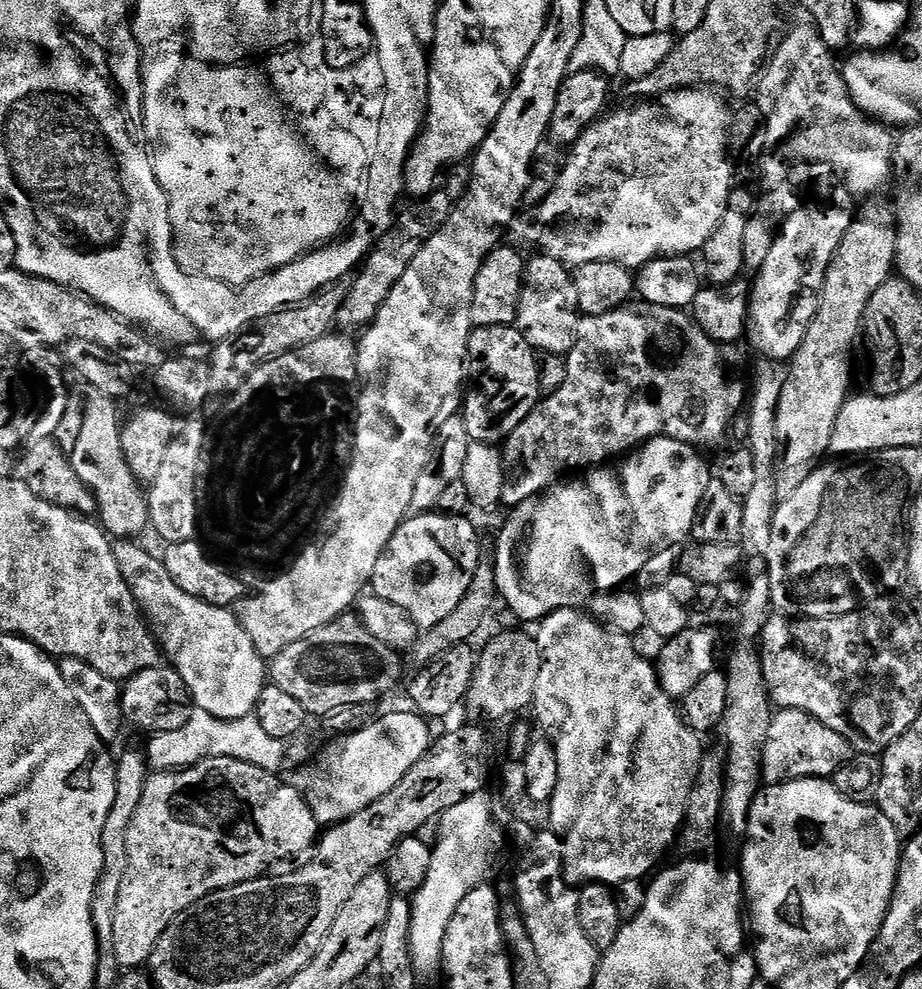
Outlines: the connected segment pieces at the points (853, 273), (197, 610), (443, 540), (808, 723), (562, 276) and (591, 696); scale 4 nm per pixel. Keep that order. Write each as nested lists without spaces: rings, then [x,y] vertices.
[[[884,198],[861,203],[864,205],[860,212],[858,208],[850,230],[846,230],[826,270],[818,310],[780,388],[780,404],[776,408],[776,491],[784,498],[794,494],[829,455],[839,412],[853,391],[852,343],[861,339],[864,312],[870,306],[870,298],[874,298],[874,290],[889,280],[896,267],[896,213],[891,203],[880,199]]]
[[[115,539],[114,556],[165,659],[186,682],[193,705],[225,721],[251,715],[268,682],[268,666],[240,620],[231,609],[216,607],[186,594],[170,577],[163,559],[136,543],[131,539]]]
[[[439,510],[409,515],[390,538],[382,558],[378,558],[378,566],[374,566],[371,591],[378,598],[400,606],[417,629],[438,626],[470,590],[482,553],[480,536],[468,519],[467,515],[447,515]]]
[[[779,709],[770,722],[770,731],[766,733],[766,746],[762,750],[763,783],[785,784],[788,780],[814,780],[831,778],[835,772],[854,755],[854,749],[842,734],[822,726],[818,718],[802,710]]]
[[[536,254],[533,257],[524,266],[524,282],[520,285],[514,327],[537,353],[549,352],[552,356],[563,357],[572,349],[572,343],[576,340],[576,321],[582,315],[572,272],[565,264],[549,256]]]
[[[579,607],[563,608],[552,612],[539,621],[538,630],[535,629],[536,645],[540,651],[540,669],[538,682],[534,685],[534,698],[530,705],[530,712],[536,715],[540,728],[550,741],[554,754],[558,758],[558,786],[554,790],[550,801],[552,808],[551,831],[560,838],[564,854],[564,879],[573,886],[585,884],[606,884],[619,886],[627,880],[645,879],[644,875],[655,873],[661,867],[660,859],[668,852],[668,847],[675,845],[678,840],[680,825],[684,823],[684,815],[688,809],[690,790],[694,786],[696,771],[700,765],[702,747],[701,737],[692,729],[687,728],[680,719],[680,713],[673,697],[666,695],[656,676],[656,665],[653,661],[640,658],[634,652],[631,636],[623,636],[620,632],[613,632],[611,628],[598,620],[593,620],[587,611]]]

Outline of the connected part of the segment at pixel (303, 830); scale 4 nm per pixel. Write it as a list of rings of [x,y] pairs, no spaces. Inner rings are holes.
[[[210,757],[183,770],[153,771],[149,775],[146,788],[142,790],[142,802],[138,802],[138,814],[134,814],[134,822],[130,824],[130,830],[126,834],[128,869],[126,870],[126,878],[122,882],[122,890],[118,894],[118,906],[114,910],[114,954],[118,958],[121,969],[136,970],[147,965],[154,946],[158,942],[158,938],[162,938],[166,926],[170,926],[170,922],[174,922],[174,918],[178,918],[178,914],[182,914],[187,908],[194,906],[194,902],[198,902],[223,888],[283,873],[291,865],[288,864],[291,860],[297,859],[296,861],[299,861],[305,854],[313,851],[318,840],[318,825],[314,814],[304,800],[302,793],[297,788],[293,788],[291,783],[284,781],[283,784],[279,780],[280,778],[279,775],[259,769],[258,766],[248,762],[235,760],[232,757]]]

